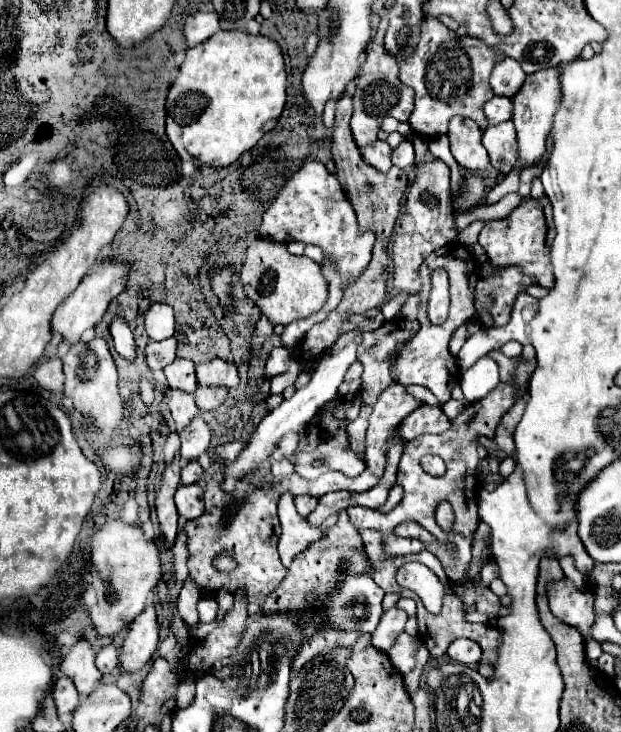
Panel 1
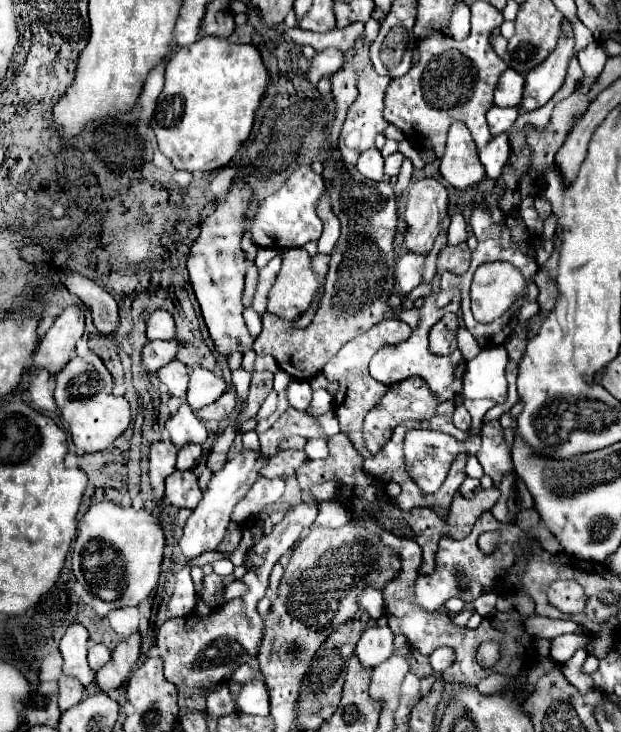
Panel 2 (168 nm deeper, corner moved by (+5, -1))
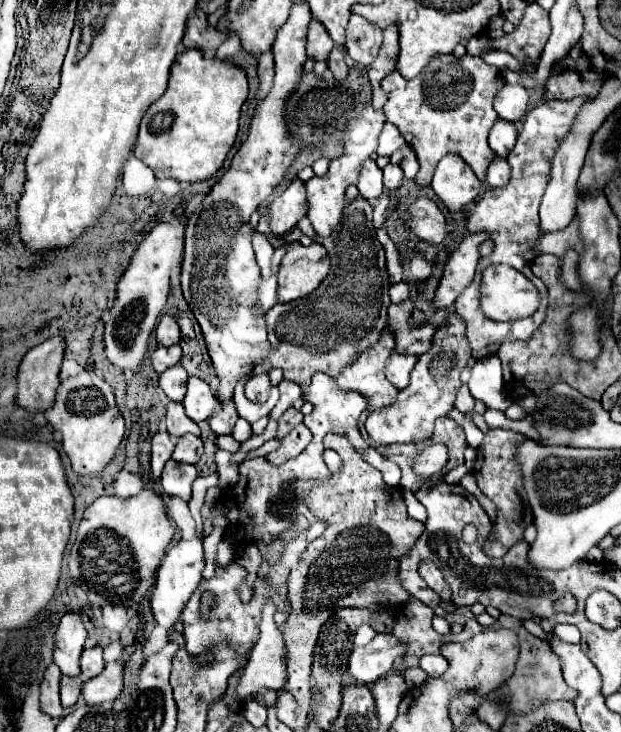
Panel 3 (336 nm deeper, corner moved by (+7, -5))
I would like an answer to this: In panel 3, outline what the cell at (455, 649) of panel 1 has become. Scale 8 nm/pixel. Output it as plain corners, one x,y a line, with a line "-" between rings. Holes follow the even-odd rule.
422,655
420,669
424,669
428,677
440,677
448,669
448,663
446,659
442,659
442,655

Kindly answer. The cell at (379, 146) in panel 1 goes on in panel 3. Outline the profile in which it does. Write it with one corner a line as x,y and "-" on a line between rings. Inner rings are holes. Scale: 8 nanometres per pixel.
368,159
368,161
364,163
364,167
362,167
362,171
360,171
360,181
358,181
356,187
358,187
360,195
362,195
364,199
368,199
368,201
372,201
372,199
376,199
376,197
382,195
382,191
384,191
382,171
378,169
376,161

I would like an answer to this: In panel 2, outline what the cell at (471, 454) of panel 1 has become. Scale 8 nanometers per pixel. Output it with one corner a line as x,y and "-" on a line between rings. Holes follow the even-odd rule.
480,429
478,433
468,431
468,437
464,441
454,439
452,435
446,433
438,433
438,431
408,431
406,439
404,439
404,465
408,475
412,477
412,481
420,487
422,493
434,493
438,491
438,485
444,483
452,461
460,455
460,453
476,453
480,447

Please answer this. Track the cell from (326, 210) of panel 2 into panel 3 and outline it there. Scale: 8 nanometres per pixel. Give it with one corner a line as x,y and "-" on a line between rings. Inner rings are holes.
366,105
364,111
354,117
344,133
344,155
336,157
334,161
330,161
328,173
322,177
312,177
310,181
306,181
306,197
308,197
308,219
312,221
312,227
318,235
328,237
332,233
332,229
340,223
340,215
344,211
346,205
346,187
348,185
356,185
358,183
358,175
360,175
360,167
364,165
364,161
376,153
376,145
378,145
378,135
382,131
382,125
386,123
384,113
382,111
374,111
372,105

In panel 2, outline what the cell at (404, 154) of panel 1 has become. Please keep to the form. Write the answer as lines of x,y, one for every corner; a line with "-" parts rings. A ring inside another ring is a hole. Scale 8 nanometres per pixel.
400,151
392,153
392,155
386,159
386,167
384,167
384,173
386,173
386,177
394,177
394,175
398,175
402,161
404,161
404,155
402,155

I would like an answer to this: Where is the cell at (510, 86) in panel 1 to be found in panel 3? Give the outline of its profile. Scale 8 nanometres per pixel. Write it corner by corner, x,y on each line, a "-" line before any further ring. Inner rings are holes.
506,83
494,99
494,109
504,121
518,123
526,115
526,107
528,107
528,91
522,85

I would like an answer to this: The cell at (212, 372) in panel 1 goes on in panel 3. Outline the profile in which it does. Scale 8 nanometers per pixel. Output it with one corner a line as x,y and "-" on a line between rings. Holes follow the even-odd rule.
190,377
188,379
188,391
186,391
186,397
184,397
182,405
186,409
186,415
192,421
202,423
218,409
218,399
210,391
208,383
204,383
198,377

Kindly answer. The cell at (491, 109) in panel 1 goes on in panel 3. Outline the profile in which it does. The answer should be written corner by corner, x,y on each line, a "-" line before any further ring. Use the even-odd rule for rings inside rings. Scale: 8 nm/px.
498,119
494,123
494,127
490,129
490,135
488,135
488,145
490,149
500,155
500,157
508,157
508,151
512,151
514,143
516,143
516,127
514,123
508,123
504,119

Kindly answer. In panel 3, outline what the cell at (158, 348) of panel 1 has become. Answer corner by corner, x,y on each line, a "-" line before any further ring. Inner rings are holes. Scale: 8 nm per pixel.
158,345
150,357
152,361
152,367
156,369
156,373
162,373
164,369
180,363
182,359
182,349
180,345
172,345
172,347
164,347
164,345

